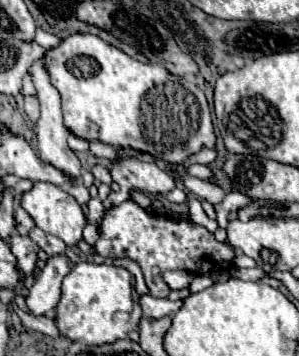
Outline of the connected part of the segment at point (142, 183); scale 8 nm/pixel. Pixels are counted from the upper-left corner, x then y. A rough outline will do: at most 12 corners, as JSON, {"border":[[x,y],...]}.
{"border":[[113,161],[105,209],[130,198],[130,189],[167,195],[175,181],[155,163]]}

